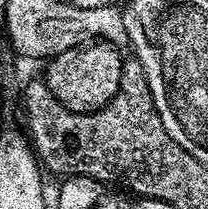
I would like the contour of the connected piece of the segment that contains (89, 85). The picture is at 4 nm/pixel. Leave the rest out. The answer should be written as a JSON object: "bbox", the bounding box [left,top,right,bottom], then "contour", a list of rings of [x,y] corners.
{"bbox":[43,43,122,113],"contour":[[[90,43],[79,49],[63,51],[59,55],[48,58],[49,65],[43,73],[43,79],[72,113],[98,113],[111,99],[115,99],[122,92],[121,85],[121,53],[116,44],[113,43]]]}

